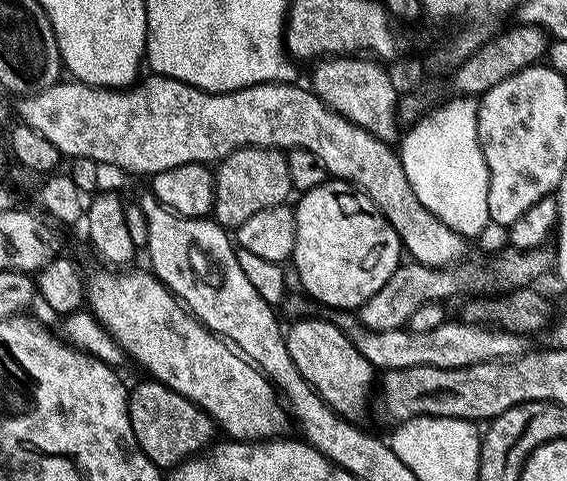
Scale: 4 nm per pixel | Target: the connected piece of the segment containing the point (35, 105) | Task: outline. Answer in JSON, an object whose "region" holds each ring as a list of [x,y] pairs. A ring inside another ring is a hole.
{"region":[[[145,77],[126,89],[100,89],[74,79],[60,80],[39,93],[20,96],[18,120],[33,127],[33,131],[41,131],[41,135],[45,135],[45,139],[49,139],[49,143],[53,143],[53,147],[57,147],[57,151],[64,158],[84,157],[99,162],[103,167],[116,165],[127,173],[147,173],[146,175],[154,175],[182,165],[218,163],[231,153],[248,147],[313,151],[313,155],[317,155],[317,159],[325,163],[332,178],[348,181],[350,185],[369,195],[369,199],[373,199],[393,231],[397,231],[406,256],[414,264],[445,269],[459,264],[468,256],[468,238],[453,231],[453,227],[441,223],[441,219],[437,219],[437,215],[433,215],[433,211],[429,211],[429,207],[425,207],[425,203],[421,203],[417,195],[413,195],[413,187],[409,187],[409,179],[405,179],[405,167],[398,152],[388,142],[377,139],[360,125],[354,125],[349,119],[333,111],[310,88],[302,89],[299,83],[279,85],[274,81],[245,87],[232,93],[207,93],[204,89],[172,77]]]}

